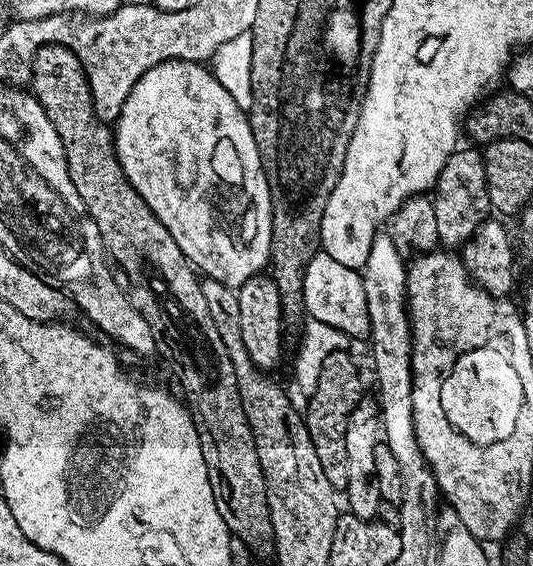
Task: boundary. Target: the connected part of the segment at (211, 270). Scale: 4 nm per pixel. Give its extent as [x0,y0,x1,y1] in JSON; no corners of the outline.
[114,60,272,288]

